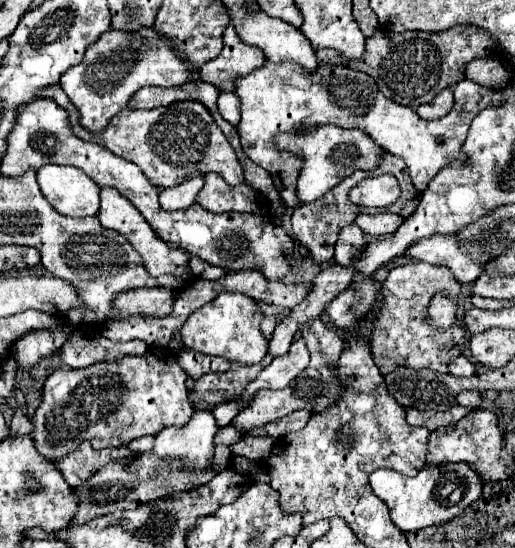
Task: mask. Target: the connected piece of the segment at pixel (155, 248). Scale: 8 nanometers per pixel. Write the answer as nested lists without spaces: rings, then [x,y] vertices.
[[[106,187],[102,190],[102,204],[100,204],[100,214],[97,214],[100,223],[106,229],[112,229],[126,236],[126,240],[136,246],[138,254],[144,258],[144,266],[148,268],[150,276],[162,276],[162,274],[174,274],[181,279],[191,279],[192,274],[188,268],[191,254],[168,246],[166,242],[162,242],[152,228],[148,226],[148,222],[144,220],[144,216],[140,216],[140,212],[136,212],[136,208],[132,203],[122,196],[115,188]]]

